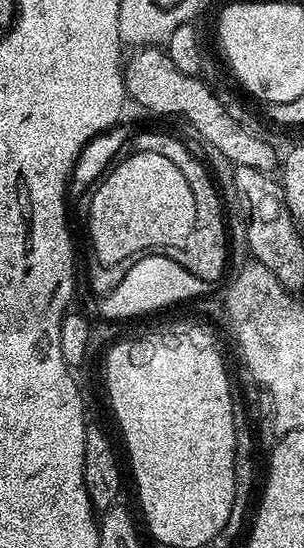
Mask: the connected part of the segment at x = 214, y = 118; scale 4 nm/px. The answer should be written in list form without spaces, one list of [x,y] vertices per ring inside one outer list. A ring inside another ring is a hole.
[[[154,45],[152,47],[143,47],[132,52],[133,55],[128,56],[127,62],[123,67],[123,74],[125,76],[125,90],[128,98],[133,99],[141,107],[146,107],[149,111],[154,111],[157,115],[182,115],[199,134],[206,140],[204,141],[208,146],[219,149],[221,153],[237,167],[250,167],[256,171],[264,171],[266,173],[272,172],[273,166],[278,166],[279,155],[277,159],[277,151],[265,139],[260,139],[257,135],[252,135],[227,108],[221,104],[221,99],[208,87],[207,84],[201,80],[197,75],[188,75],[183,73],[180,69],[171,62],[169,56],[160,46]]]

